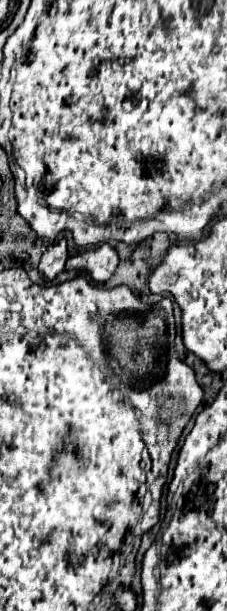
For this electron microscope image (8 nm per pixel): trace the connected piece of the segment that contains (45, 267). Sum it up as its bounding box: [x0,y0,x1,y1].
[38,238,68,280]

